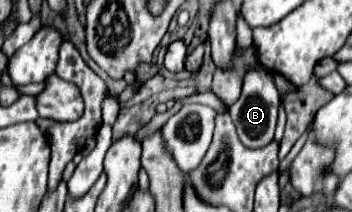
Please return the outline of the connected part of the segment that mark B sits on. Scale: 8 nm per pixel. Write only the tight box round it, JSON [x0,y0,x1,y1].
[229,66,279,148]

